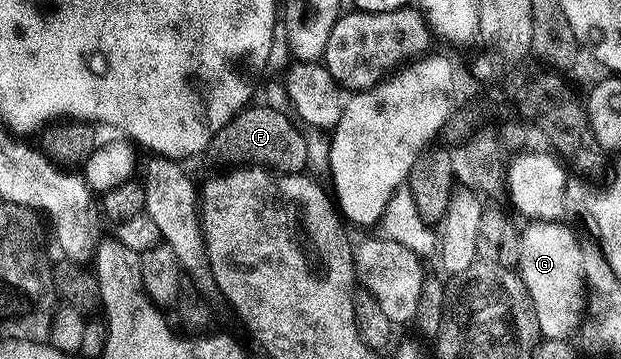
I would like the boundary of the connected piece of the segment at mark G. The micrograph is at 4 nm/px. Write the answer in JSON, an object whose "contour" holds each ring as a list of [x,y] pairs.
{"contour":[[[562,220],[531,221],[528,229],[524,228],[521,233],[521,255],[517,266],[518,275],[529,291],[529,299],[533,303],[533,311],[537,315],[539,332],[549,341],[565,341],[574,338],[574,333],[580,332],[589,296],[587,276],[585,275],[588,254],[583,253],[574,233],[563,224]]]}

